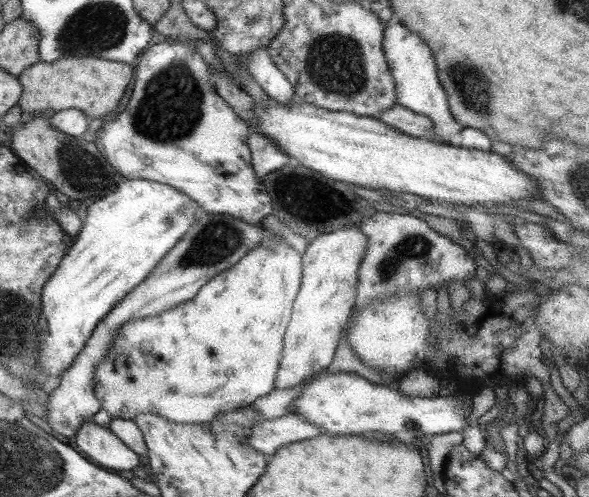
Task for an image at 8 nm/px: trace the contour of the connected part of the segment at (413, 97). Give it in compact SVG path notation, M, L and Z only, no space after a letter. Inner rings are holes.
M398 21L384 25L381 45L389 75L394 81L397 104L431 120L434 125L432 139L448 144L448 137L457 133L461 127L453 119L447 105L447 96L442 85L437 82L437 70L429 47L422 42L417 33L410 32Z

